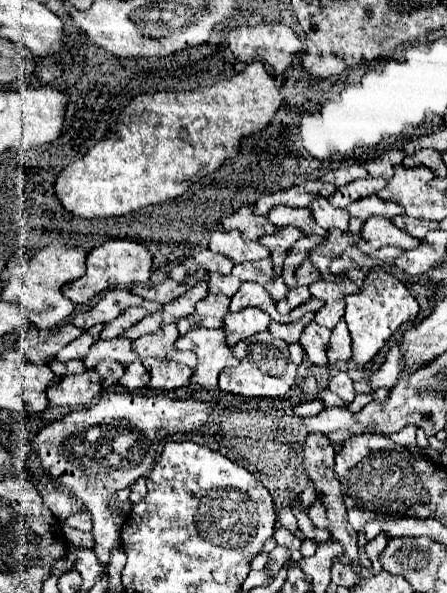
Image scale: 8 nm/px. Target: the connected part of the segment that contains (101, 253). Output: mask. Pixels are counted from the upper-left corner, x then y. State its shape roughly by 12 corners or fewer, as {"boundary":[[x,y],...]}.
{"boundary":[[111,240],[87,254],[87,274],[61,288],[87,304],[113,286],[145,284],[151,254]]}

